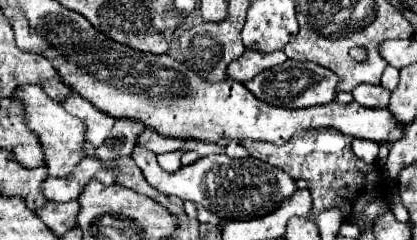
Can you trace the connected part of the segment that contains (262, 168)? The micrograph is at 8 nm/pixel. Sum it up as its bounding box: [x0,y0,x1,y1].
[131,146,297,220]

